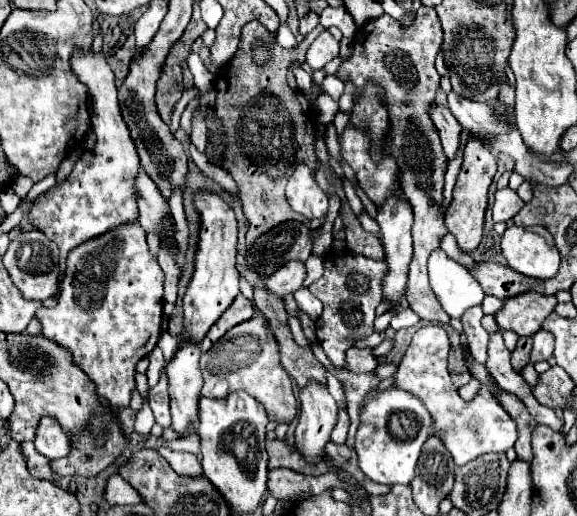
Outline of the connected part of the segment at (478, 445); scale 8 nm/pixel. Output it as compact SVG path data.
M440 326L420 328L414 334L406 354L400 360L400 366L396 372L396 386L412 392L424 402L424 406L432 414L432 436L444 442L456 466L464 466L466 462L486 452L510 450L518 440L518 428L516 428L516 422L508 416L508 412L502 408L500 398L496 394L498 384L492 376L480 382L480 390L474 394L472 400L460 398L446 370L446 358L448 358L446 340L448 336Z

